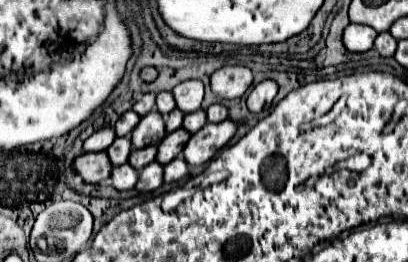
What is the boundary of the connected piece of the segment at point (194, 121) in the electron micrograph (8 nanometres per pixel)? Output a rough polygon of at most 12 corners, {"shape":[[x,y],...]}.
{"shape":[[202,109],[184,117],[182,129],[196,133],[206,125],[206,113]]}

